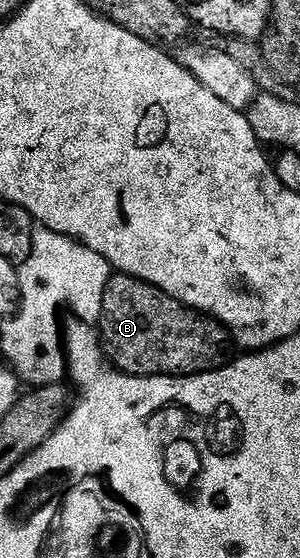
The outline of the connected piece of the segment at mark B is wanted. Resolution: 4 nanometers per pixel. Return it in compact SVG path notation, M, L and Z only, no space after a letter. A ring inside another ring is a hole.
M112 274L105 285L103 316L99 318L98 326L110 362L128 375L200 375L227 366L233 358L233 340L222 323L131 275Z

